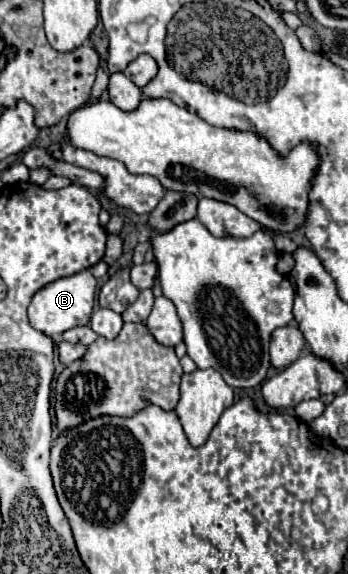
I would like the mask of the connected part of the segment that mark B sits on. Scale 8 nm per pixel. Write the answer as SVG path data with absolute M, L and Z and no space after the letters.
M89 270L77 272L73 276L65 276L59 280L53 280L51 284L45 284L31 300L29 304L29 322L33 328L57 338L61 332L75 328L75 326L85 326L89 324L91 310L93 310L93 298L95 298L95 278Z

